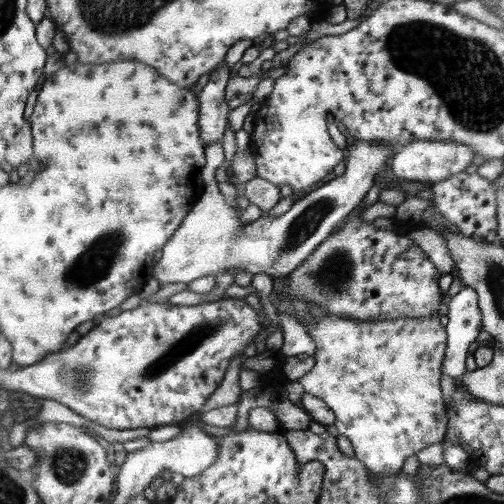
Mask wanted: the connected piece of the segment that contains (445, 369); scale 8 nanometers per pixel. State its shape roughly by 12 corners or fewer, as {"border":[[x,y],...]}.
{"border":[[477,292],[446,298],[441,374],[460,382],[482,330]]}

